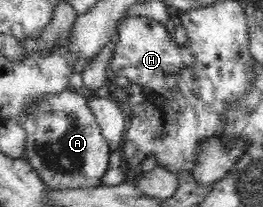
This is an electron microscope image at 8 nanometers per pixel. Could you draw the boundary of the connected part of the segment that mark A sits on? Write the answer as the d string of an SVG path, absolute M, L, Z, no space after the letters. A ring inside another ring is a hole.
M76 91L42 95L17 122L25 129L25 152L19 160L27 162L49 189L95 188L107 172L112 150L89 106L89 98Z

